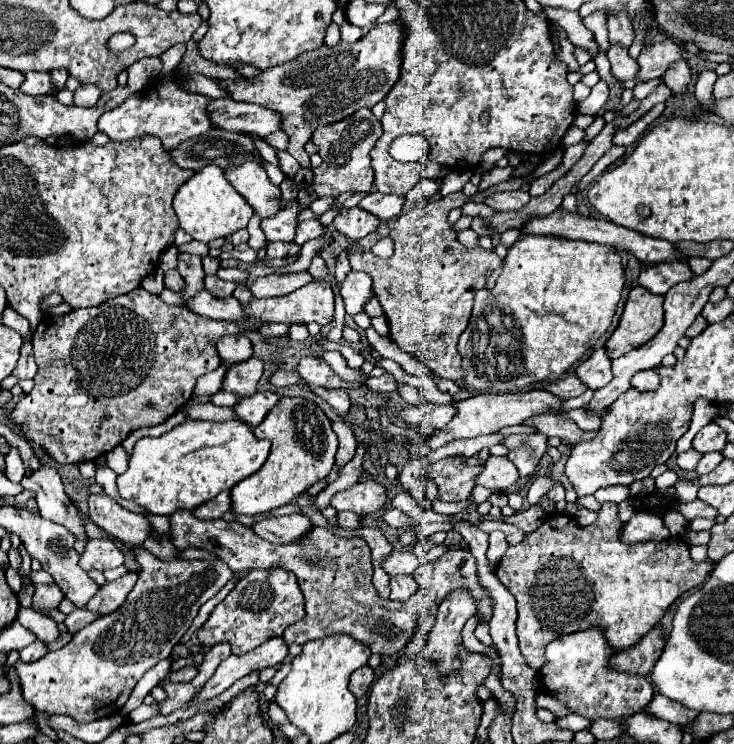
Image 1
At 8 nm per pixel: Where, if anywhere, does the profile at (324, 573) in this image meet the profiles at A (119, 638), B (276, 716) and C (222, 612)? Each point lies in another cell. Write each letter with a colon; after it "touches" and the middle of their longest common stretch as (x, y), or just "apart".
A: touches (227, 565)
B: apart
C: touches (297, 583)

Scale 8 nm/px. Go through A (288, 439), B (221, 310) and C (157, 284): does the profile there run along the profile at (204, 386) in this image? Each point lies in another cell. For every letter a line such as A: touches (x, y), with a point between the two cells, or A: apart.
A: apart
B: apart
C: apart

